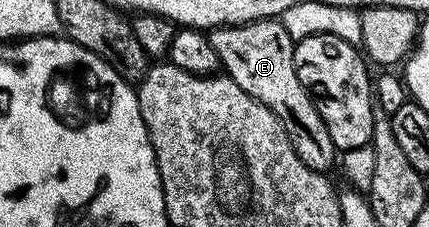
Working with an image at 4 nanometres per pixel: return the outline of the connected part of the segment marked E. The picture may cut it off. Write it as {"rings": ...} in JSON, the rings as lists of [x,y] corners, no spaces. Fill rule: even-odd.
{"rings":[[[265,19],[252,21],[249,25],[221,27],[211,30],[207,38],[210,47],[218,51],[223,72],[234,79],[242,91],[274,111],[276,118],[284,125],[298,159],[302,159],[306,167],[327,174],[328,168],[337,164],[338,151],[334,147],[334,139],[330,139],[330,131],[326,131],[322,115],[318,115],[318,107],[312,102],[312,96],[298,79],[298,71],[294,67],[296,47],[282,21]]]}

